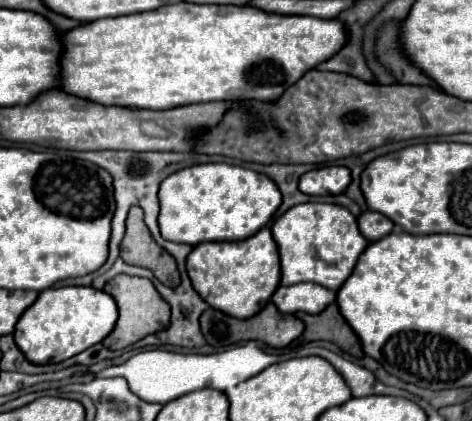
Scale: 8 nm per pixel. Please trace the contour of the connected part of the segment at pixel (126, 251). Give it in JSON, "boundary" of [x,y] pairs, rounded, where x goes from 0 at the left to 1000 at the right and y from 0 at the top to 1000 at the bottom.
{"boundary":[[[280,489],[271,504],[267,556],[254,580],[254,613],[267,627],[322,641],[322,651],[352,679],[369,684],[381,670],[381,651],[369,613],[356,608],[356,599],[322,570],[301,523],[301,499],[292,489]]]}

